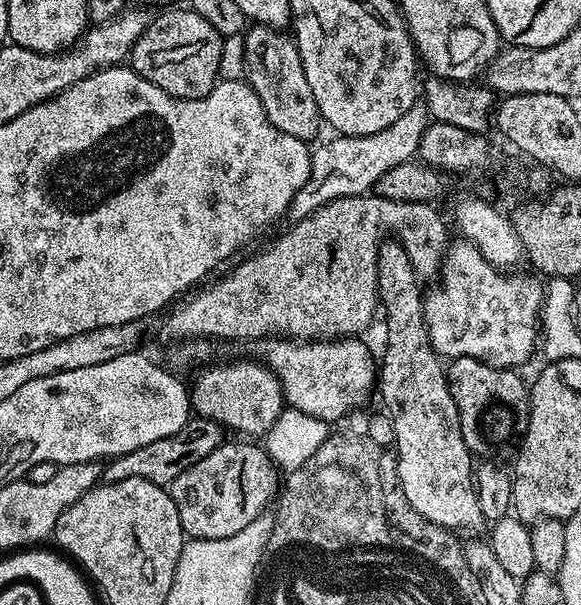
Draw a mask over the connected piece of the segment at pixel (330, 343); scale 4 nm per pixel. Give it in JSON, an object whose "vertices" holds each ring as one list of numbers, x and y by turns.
{"vertices":[[266,338,250,345,250,355,260,364,270,368,283,387,283,399,290,407,301,410,318,420,334,422,350,414,366,402,377,388,377,360,362,344,362,339,346,338,335,340,297,340,292,338]]}

